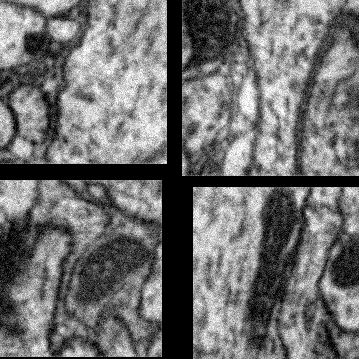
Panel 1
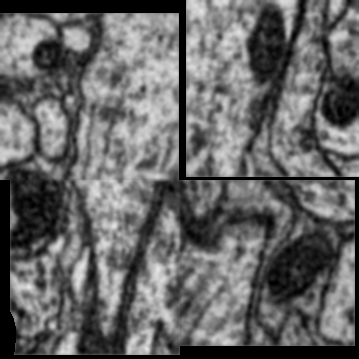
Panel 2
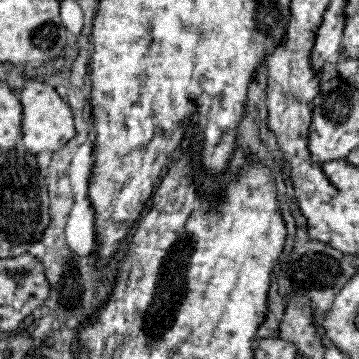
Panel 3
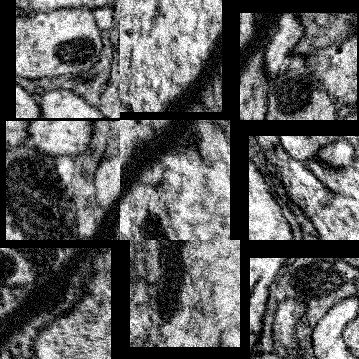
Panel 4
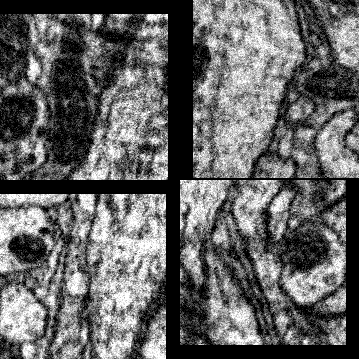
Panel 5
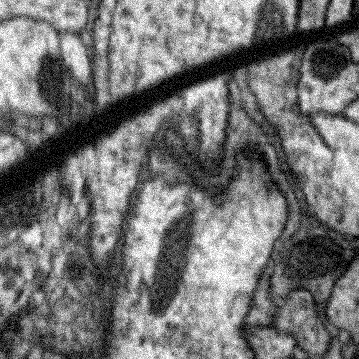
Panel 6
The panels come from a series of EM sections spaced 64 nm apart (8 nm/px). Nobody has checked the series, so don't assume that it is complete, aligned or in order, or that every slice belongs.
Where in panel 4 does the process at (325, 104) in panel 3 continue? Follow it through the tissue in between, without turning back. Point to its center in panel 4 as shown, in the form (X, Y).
(298, 114)

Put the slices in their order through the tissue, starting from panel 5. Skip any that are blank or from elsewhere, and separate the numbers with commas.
5, 4, 3, 6, 2, 1

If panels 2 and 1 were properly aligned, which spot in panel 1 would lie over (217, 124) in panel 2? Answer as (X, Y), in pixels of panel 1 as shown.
(225, 333)

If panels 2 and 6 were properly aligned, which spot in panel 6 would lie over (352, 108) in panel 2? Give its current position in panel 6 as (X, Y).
(343, 67)

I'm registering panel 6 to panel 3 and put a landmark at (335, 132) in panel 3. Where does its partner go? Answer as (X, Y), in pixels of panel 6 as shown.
(322, 85)

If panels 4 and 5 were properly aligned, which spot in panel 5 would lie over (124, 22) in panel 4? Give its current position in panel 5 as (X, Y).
(112, 225)

